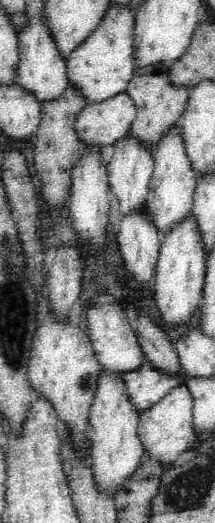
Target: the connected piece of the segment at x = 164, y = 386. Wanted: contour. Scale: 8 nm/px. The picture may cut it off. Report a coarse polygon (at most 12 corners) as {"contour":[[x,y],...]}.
{"contour":[[146,359],[124,373],[139,413],[187,372],[167,372]]}

